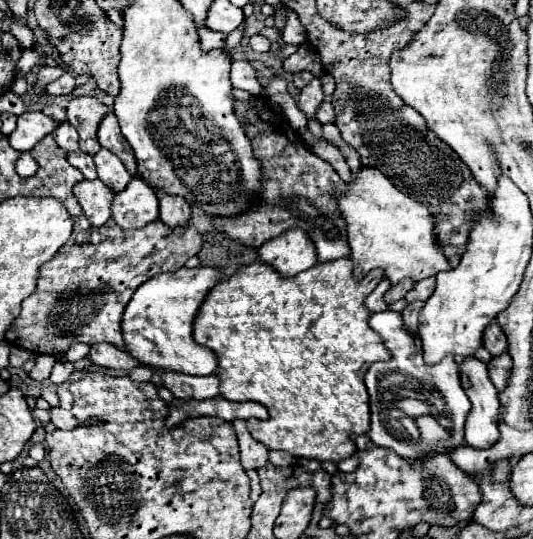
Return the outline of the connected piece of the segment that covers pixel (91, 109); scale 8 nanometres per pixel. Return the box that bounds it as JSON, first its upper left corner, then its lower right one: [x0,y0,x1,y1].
[67,96,109,156]

